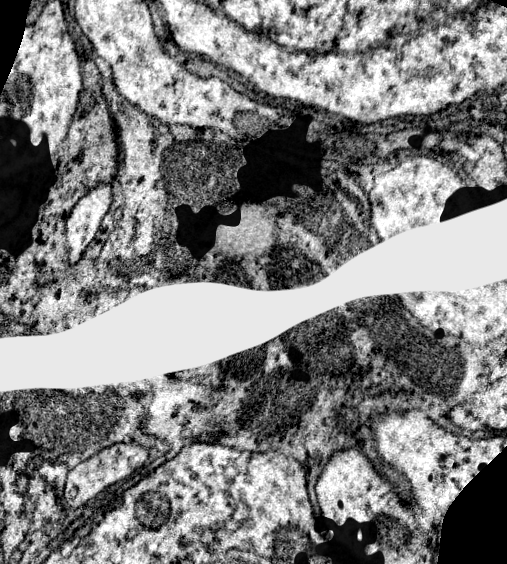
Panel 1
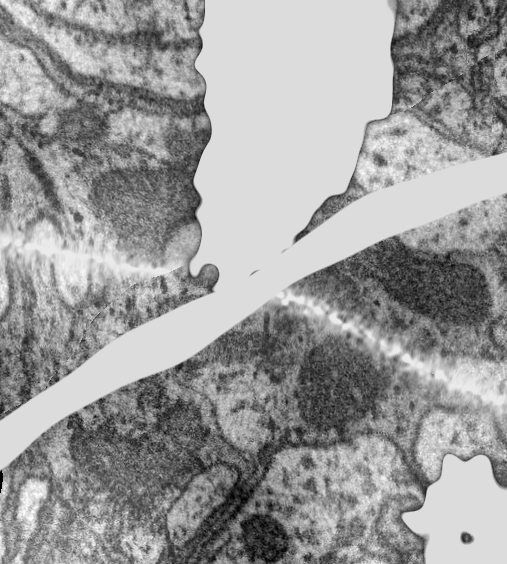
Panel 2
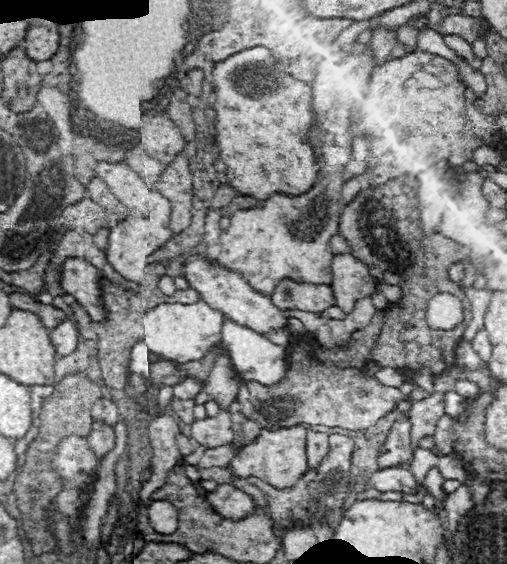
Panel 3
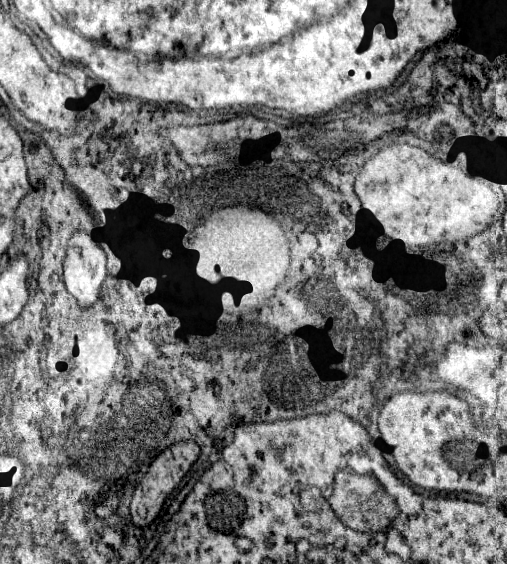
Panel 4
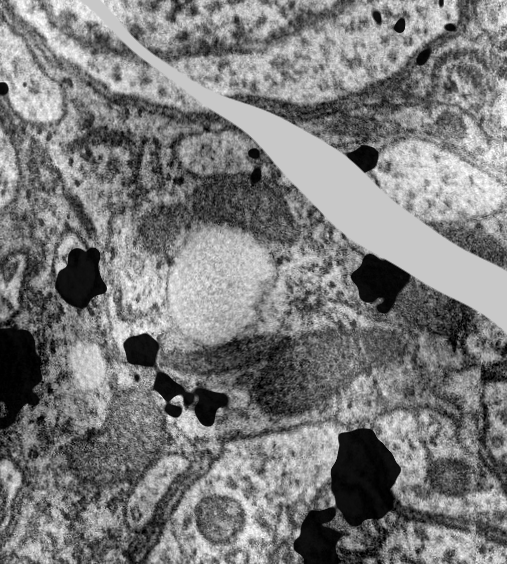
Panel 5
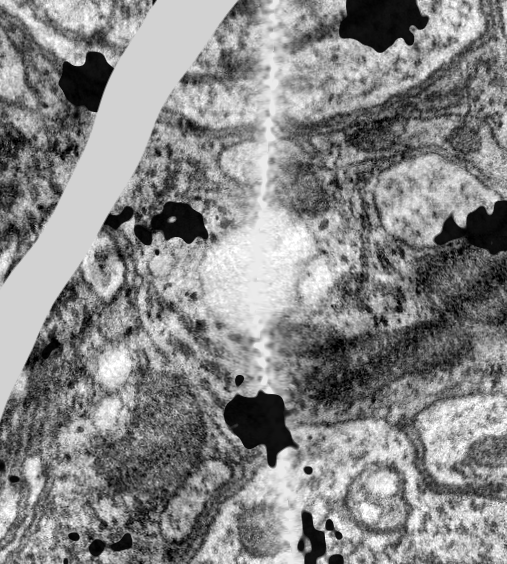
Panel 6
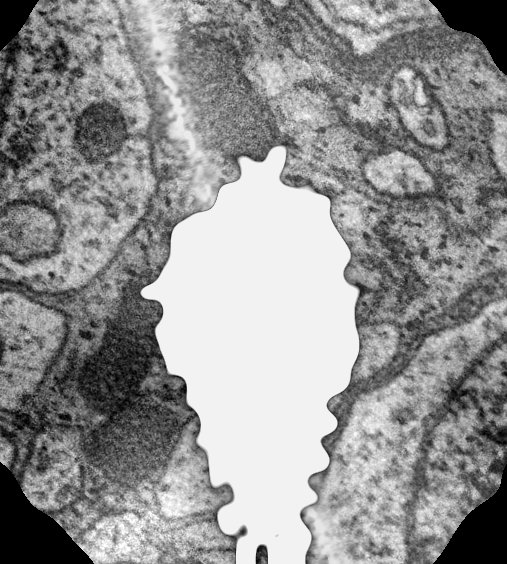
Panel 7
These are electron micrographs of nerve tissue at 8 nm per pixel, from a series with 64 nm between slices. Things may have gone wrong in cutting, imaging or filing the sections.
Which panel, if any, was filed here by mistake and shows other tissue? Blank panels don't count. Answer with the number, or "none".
3

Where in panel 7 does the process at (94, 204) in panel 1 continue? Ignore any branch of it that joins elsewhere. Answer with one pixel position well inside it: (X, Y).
(397, 173)

